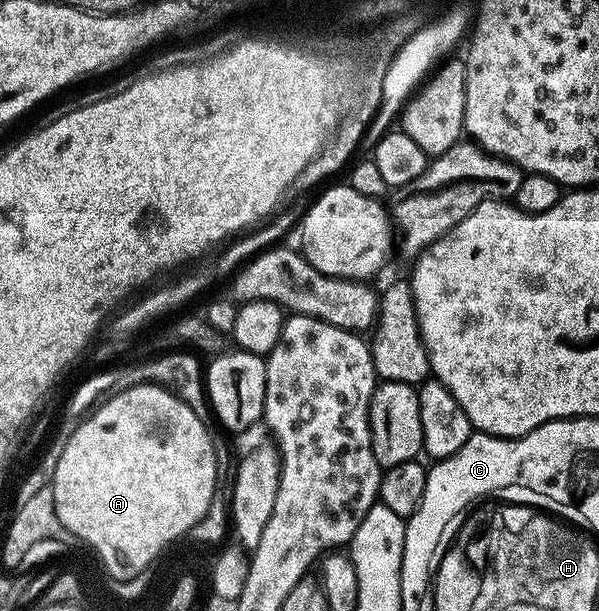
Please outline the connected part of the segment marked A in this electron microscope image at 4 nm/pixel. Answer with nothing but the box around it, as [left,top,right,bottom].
[52,383,220,575]

